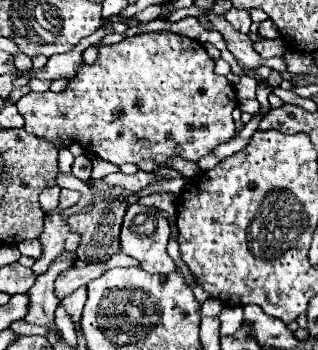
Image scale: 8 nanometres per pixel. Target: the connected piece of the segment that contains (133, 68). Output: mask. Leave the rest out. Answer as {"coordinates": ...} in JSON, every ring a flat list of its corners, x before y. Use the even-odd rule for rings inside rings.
{"coordinates":[[173,32,139,34,125,38,121,44,99,46,95,64,79,68,77,76,69,80,65,92,31,92,17,102,19,114,25,118,25,130,57,144,59,136,67,136,71,142,79,142,87,152,101,156,103,160,121,166,125,162,137,164,139,160,167,162,169,158,183,156,187,160,199,160,211,154,211,150,235,136,235,124,231,118,237,106,237,94,225,76,213,72,215,62,205,52,203,44]]}

